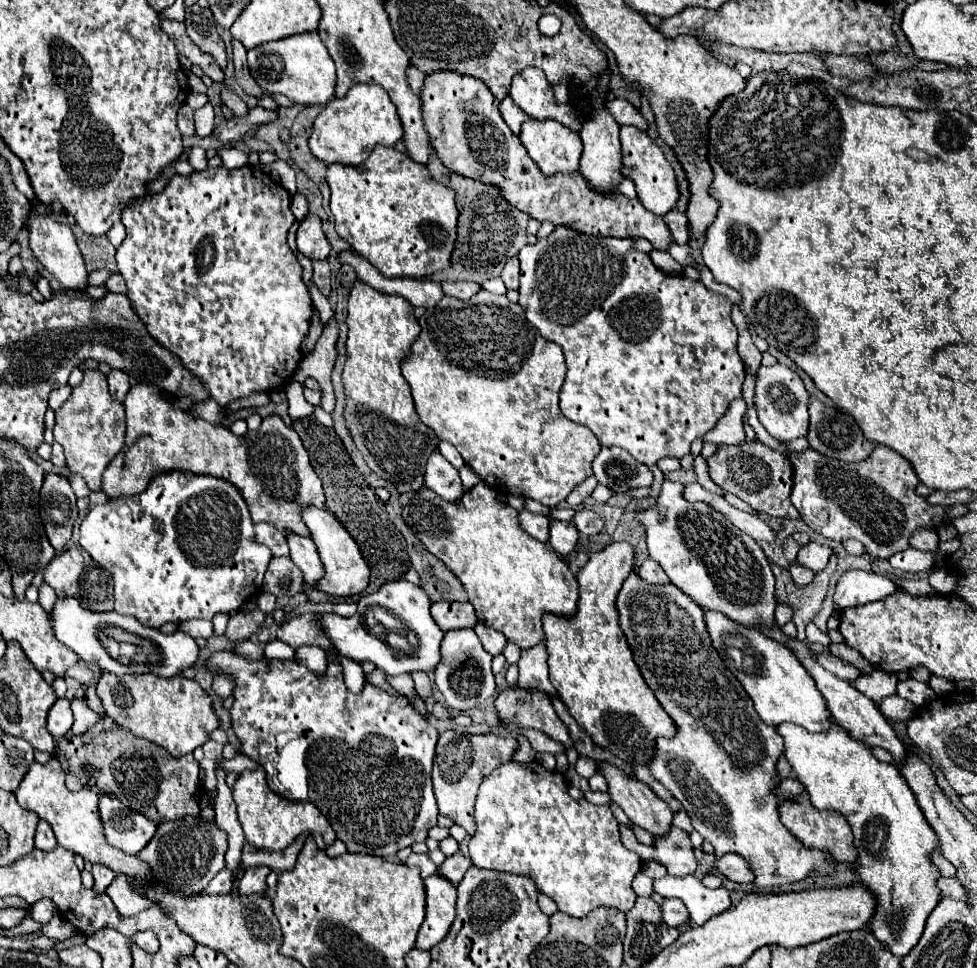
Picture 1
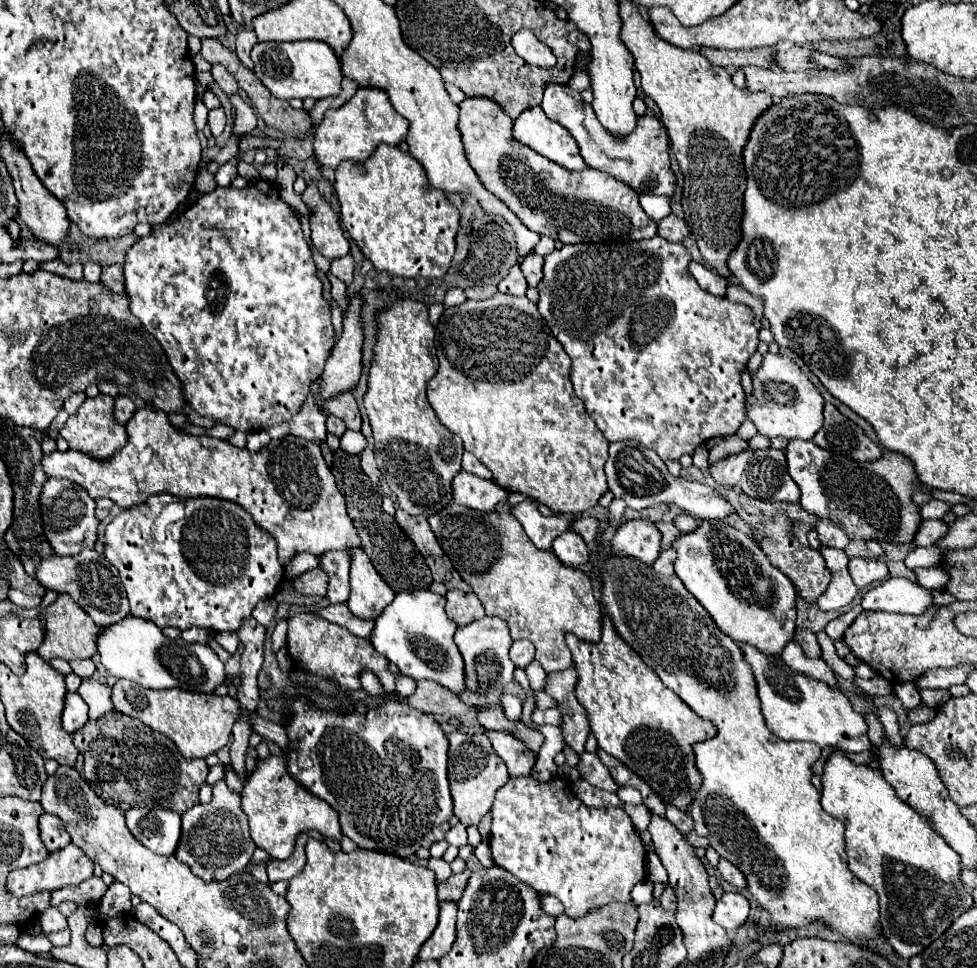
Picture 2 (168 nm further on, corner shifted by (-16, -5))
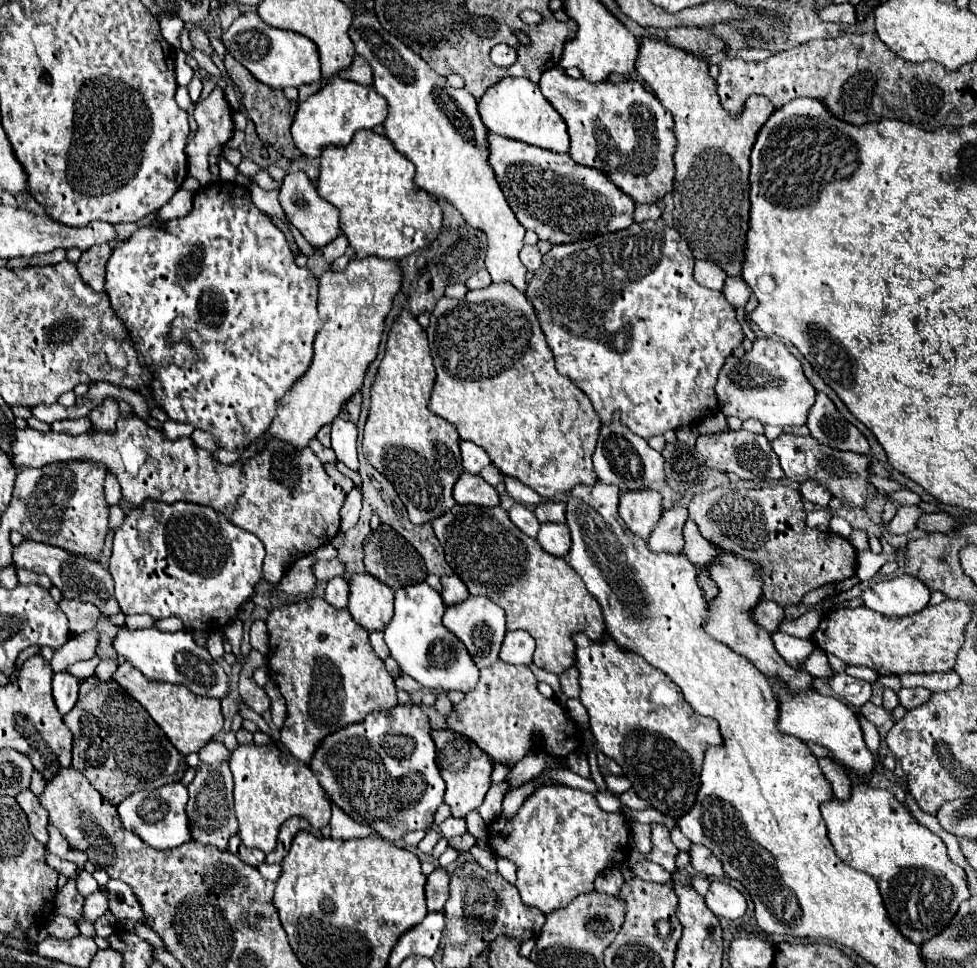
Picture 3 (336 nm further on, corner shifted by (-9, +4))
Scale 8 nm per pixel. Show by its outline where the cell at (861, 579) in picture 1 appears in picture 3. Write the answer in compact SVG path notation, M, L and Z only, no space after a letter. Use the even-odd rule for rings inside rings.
M891 575L863 593L865 607L883 615L913 615L929 603L929 589L909 575Z

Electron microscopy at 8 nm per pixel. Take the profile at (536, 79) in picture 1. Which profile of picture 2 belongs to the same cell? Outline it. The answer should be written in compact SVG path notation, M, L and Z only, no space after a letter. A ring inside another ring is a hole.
M546 84L540 108L550 120L558 122L574 136L574 140L580 146L580 154L590 168L614 176L616 180L628 184L638 194L648 192L672 200L676 192L676 176L670 168L670 158L668 158L668 134L652 112L638 118L636 130L632 132L632 136L628 136L628 140L624 140L624 144L616 144L616 140L612 140L612 136L608 136L608 132L604 132L600 122L596 120L594 110L582 100L578 92L574 92L568 86Z

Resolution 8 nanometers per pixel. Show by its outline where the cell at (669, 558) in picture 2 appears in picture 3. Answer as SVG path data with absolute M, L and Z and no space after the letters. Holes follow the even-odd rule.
M687 507L663 509L657 525L651 531L649 547L653 551L681 551L683 549L683 525L687 521Z

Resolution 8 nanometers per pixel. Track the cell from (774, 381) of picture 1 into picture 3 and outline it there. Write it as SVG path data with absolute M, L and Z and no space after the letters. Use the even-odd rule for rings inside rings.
M755 339L753 349L741 359L727 357L715 391L719 399L719 411L723 415L735 415L741 421L759 419L765 425L771 423L779 427L805 425L809 409L815 403L815 389L803 375L801 363L781 341L775 339Z

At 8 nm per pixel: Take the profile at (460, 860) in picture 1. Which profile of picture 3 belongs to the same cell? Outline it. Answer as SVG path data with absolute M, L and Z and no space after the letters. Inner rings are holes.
M439 867L431 875L427 875L425 897L427 897L427 911L431 911L431 913L443 911L445 901L449 899L449 875L445 873L443 867Z

